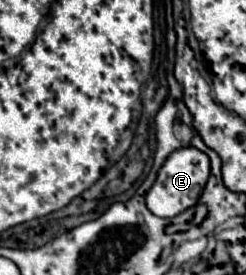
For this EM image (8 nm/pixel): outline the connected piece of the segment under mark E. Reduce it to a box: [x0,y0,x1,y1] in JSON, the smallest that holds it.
[145,148,209,218]

